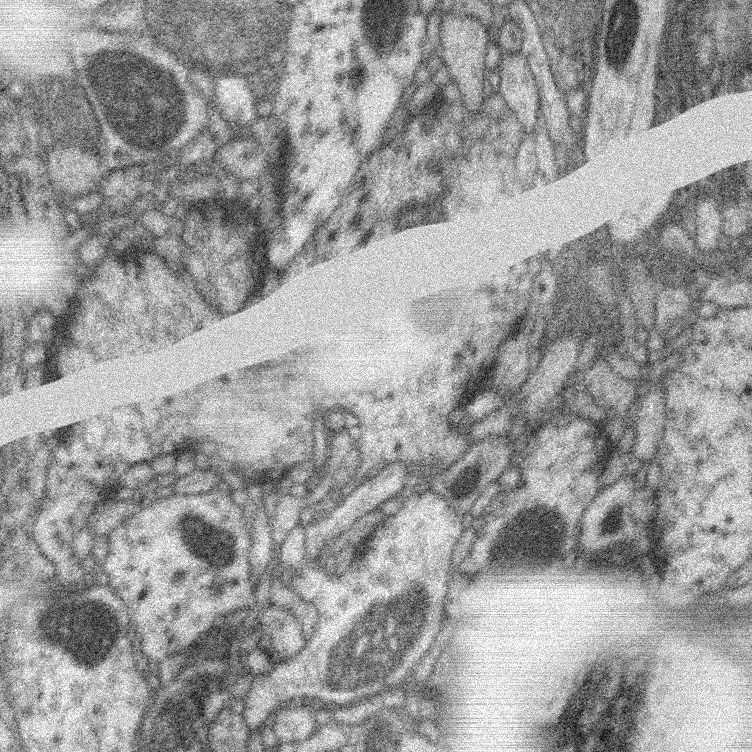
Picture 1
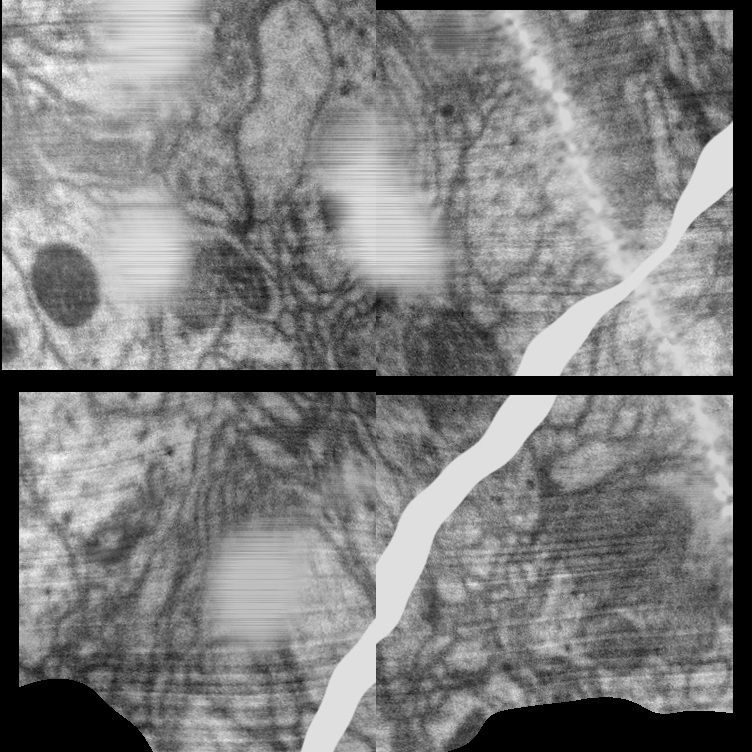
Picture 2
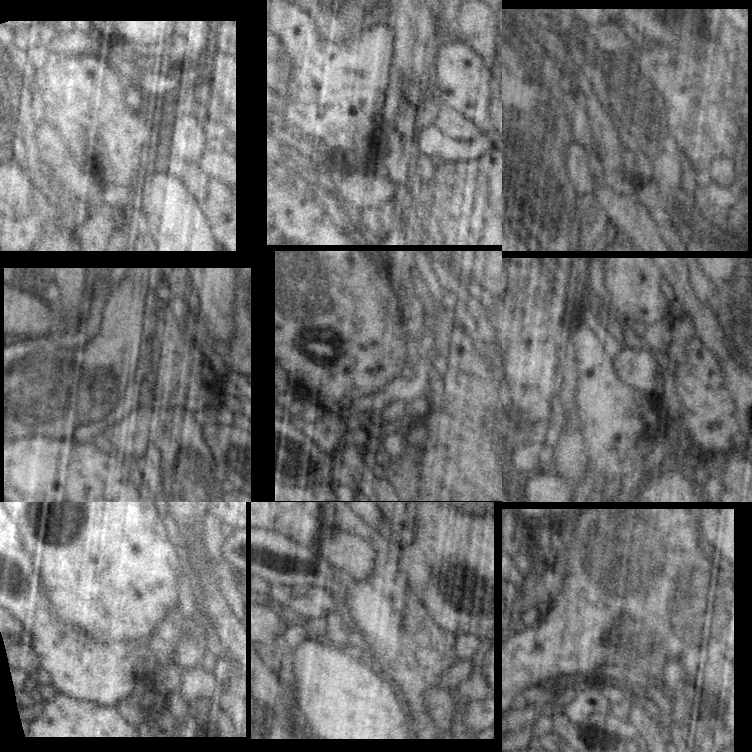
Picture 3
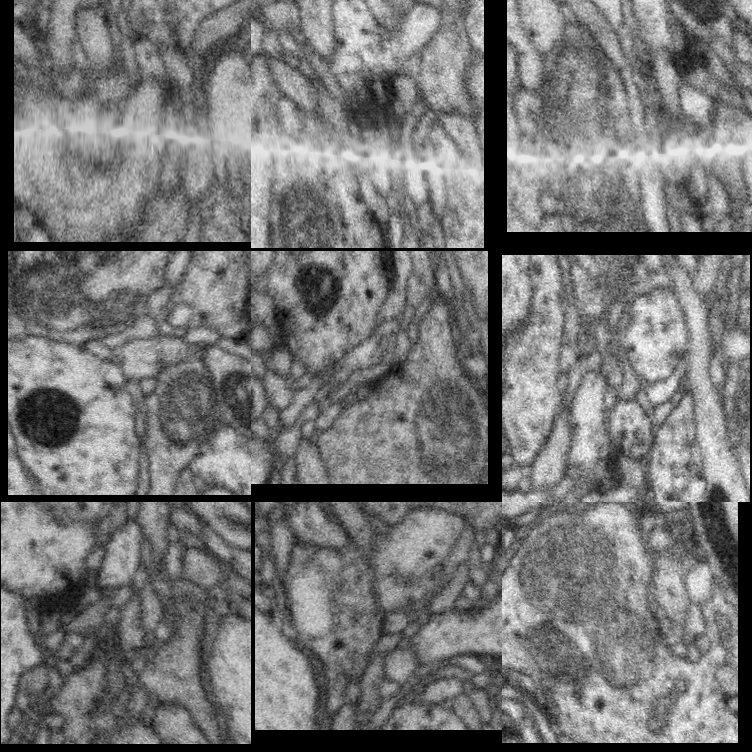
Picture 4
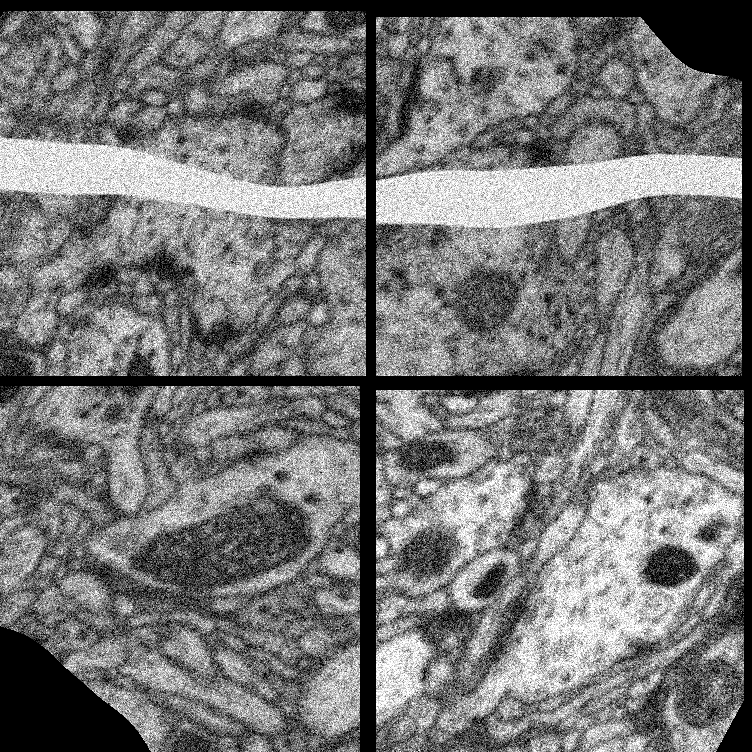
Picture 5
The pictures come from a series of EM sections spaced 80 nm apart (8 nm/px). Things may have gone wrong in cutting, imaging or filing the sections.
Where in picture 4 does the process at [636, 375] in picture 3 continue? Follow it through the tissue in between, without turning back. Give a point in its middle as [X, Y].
[630, 429]

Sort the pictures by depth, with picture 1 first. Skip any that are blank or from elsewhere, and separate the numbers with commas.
1, 5, 3, 4, 2

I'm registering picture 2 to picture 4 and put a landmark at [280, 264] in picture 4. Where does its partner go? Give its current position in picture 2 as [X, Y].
[301, 180]

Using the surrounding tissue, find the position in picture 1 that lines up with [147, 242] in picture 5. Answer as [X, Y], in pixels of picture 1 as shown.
[137, 439]

